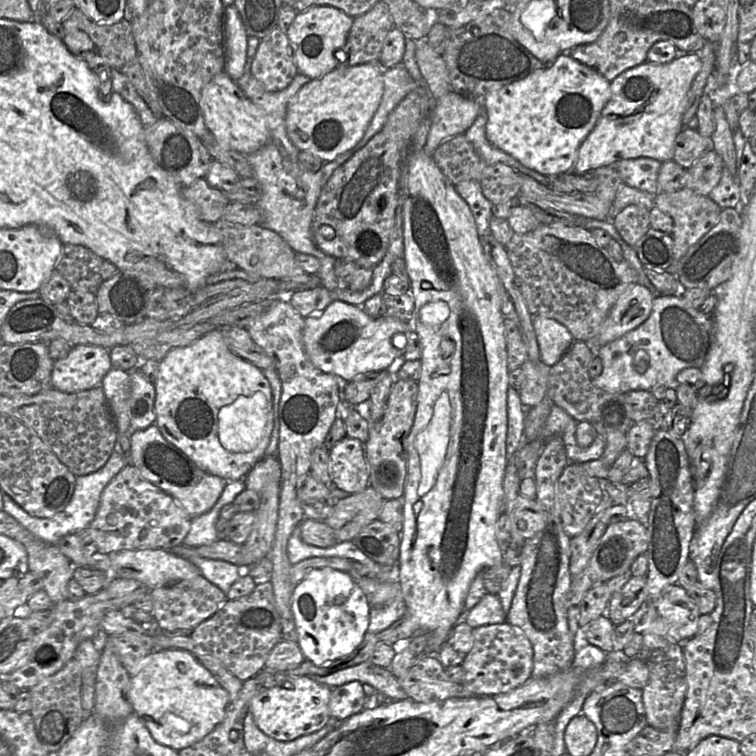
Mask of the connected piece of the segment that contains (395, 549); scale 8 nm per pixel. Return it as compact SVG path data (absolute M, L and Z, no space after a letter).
M382 520L372 521L352 541L375 562L385 566L397 565L401 532Z

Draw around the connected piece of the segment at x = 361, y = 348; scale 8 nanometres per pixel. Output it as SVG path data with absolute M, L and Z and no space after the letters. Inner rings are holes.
M333 299L323 311L305 318L303 342L317 368L350 381L361 374L388 370L395 358L402 358L407 338L404 337L404 342L393 338L409 330L412 330L410 323L388 316L371 318L361 306Z

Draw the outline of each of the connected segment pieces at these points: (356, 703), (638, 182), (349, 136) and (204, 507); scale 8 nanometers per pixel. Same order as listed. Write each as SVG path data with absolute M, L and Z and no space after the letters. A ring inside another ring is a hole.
M352 681L331 689L329 710L333 721L344 721L365 709L364 685Z
M639 157L633 159L622 159L614 164L624 185L648 192L653 196L660 191L657 178L661 162L652 158Z
M379 62L339 66L303 85L287 107L286 130L293 144L299 150L320 157L323 162L353 148L364 136L381 103L383 72Z
M156 423L131 434L131 463L144 479L170 494L190 516L198 516L209 511L227 483L223 478L198 467L162 435Z

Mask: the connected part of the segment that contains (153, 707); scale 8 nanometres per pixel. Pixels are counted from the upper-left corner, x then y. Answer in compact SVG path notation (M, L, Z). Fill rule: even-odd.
M167 649L152 651L140 662L140 670L130 677L130 702L133 712L147 727L153 739L176 751L202 740L224 719L230 703L228 692L214 676L186 650Z

